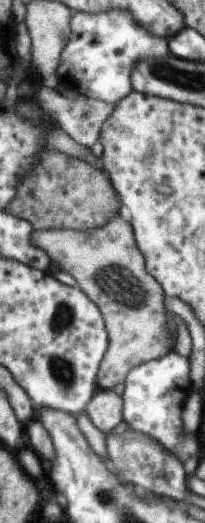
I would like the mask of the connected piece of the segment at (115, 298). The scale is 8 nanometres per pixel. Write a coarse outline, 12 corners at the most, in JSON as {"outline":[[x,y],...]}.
{"outline":[[126,221],[34,230],[102,313],[97,390],[172,349],[163,289]]}

